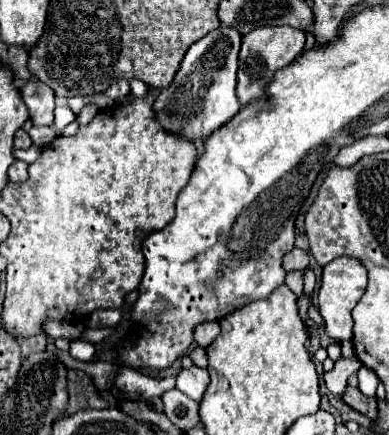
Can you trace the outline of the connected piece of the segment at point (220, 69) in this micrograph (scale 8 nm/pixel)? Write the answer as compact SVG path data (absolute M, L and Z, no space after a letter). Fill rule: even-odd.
M219 25L215 31L195 41L173 83L157 95L155 115L157 121L171 133L181 133L191 141L203 141L221 125L225 125L241 109L235 85L237 85L237 55L241 35L237 29Z

